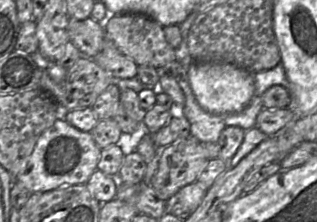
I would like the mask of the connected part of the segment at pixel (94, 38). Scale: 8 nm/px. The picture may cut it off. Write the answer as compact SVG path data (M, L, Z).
M90 17L84 20L69 18L68 35L84 57L94 58L103 48L104 28Z

